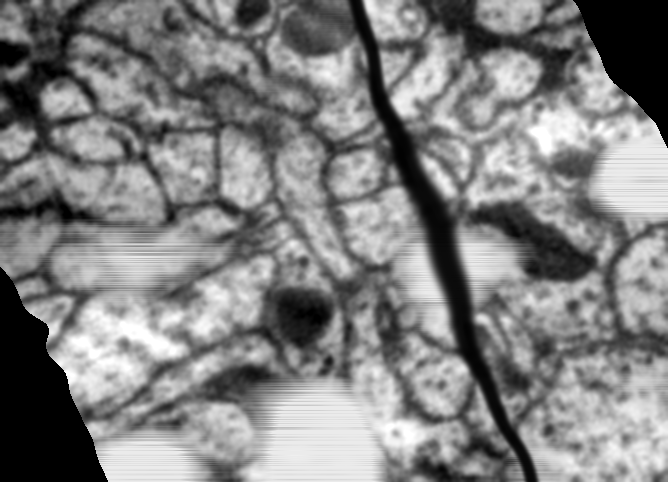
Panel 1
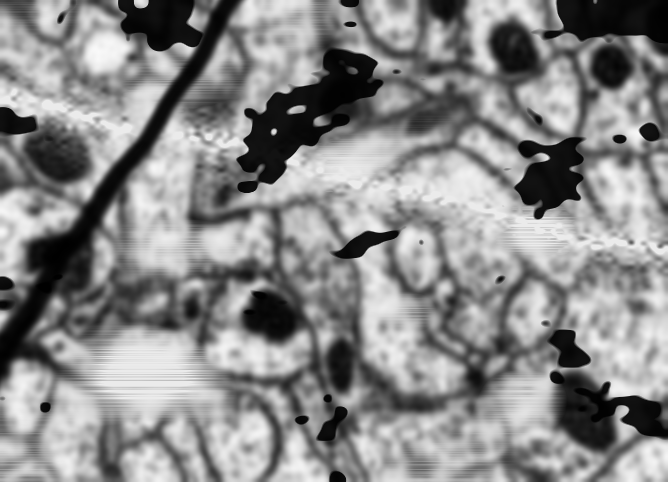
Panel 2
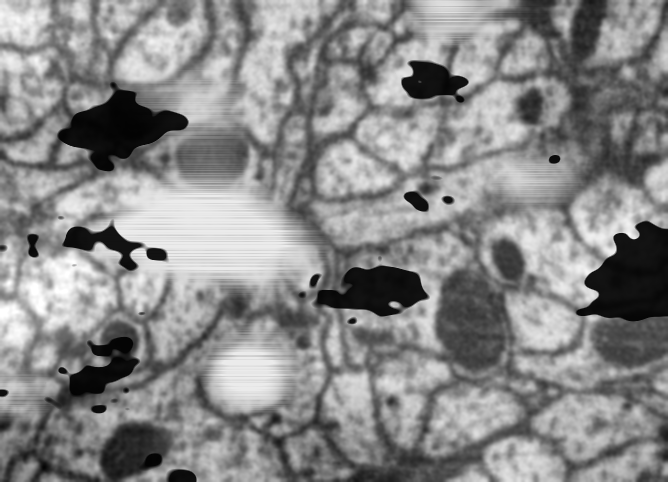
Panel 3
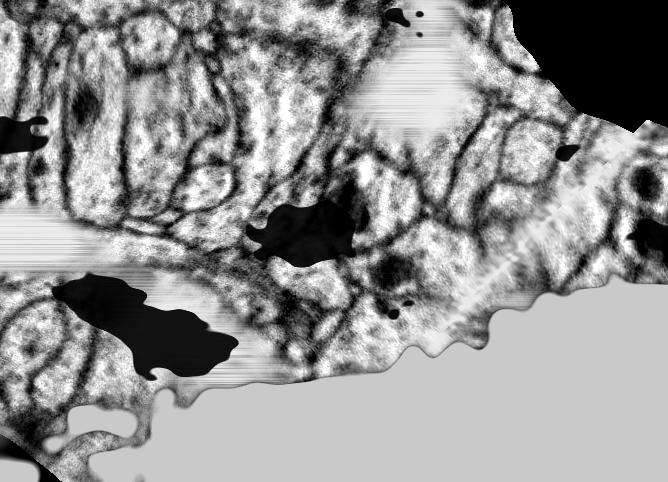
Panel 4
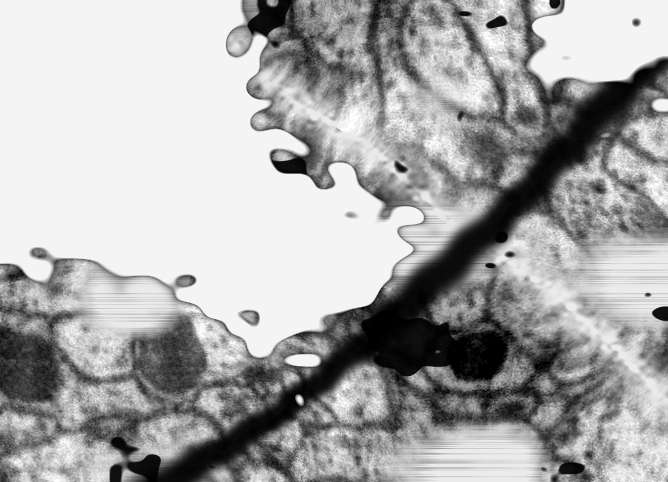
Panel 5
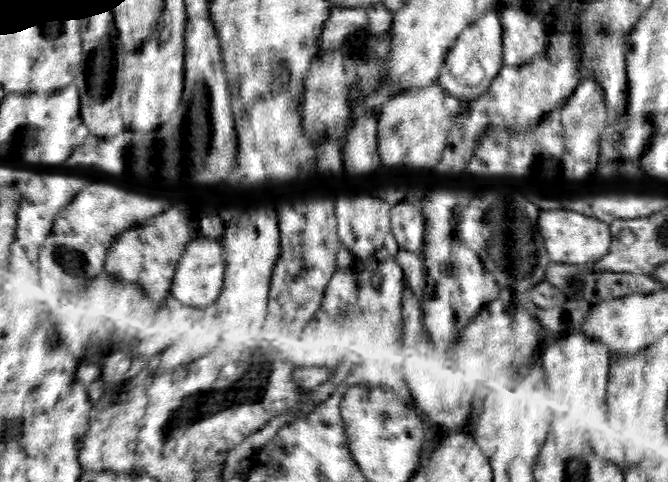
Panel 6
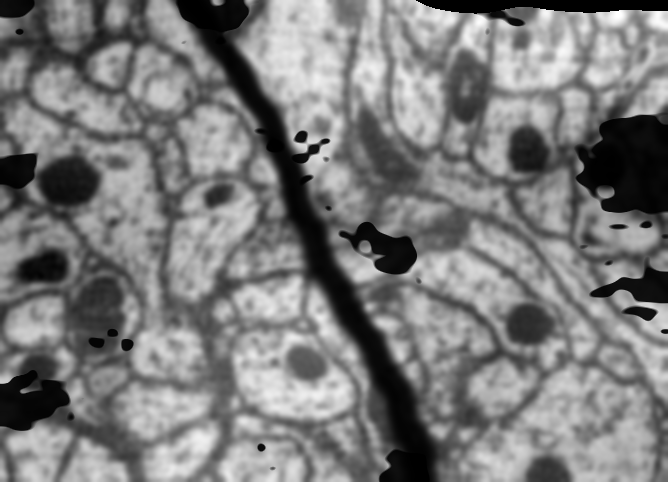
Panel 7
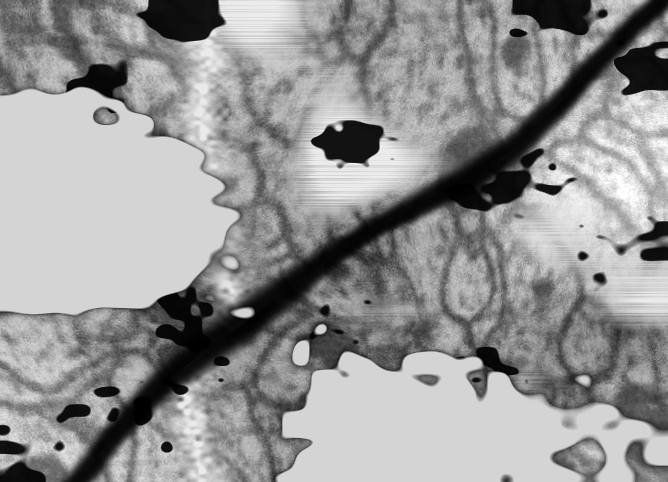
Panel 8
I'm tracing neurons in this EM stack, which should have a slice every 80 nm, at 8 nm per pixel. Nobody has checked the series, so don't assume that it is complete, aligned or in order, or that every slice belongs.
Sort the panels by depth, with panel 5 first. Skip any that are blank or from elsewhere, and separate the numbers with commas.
5, 3, 1, 6, 7, 2, 4, 8

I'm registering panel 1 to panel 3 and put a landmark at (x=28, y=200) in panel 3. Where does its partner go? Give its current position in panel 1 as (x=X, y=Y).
(x=417, y=480)

